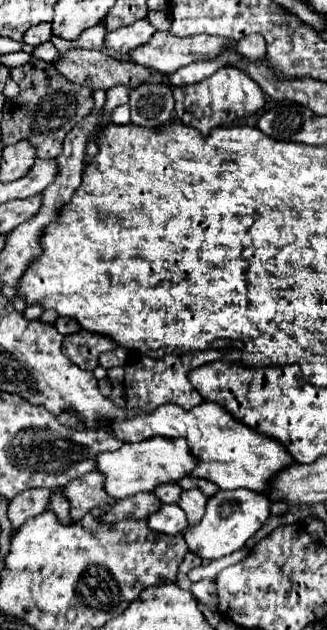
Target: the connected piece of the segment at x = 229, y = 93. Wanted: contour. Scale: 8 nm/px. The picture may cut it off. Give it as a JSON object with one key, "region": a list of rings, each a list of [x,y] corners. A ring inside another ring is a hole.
{"region":[[[225,67],[213,73],[211,77],[195,83],[195,85],[185,85],[185,87],[175,87],[173,89],[175,97],[175,111],[189,113],[191,111],[191,127],[197,129],[201,135],[207,135],[211,129],[235,121],[239,117],[257,113],[265,105],[265,93],[261,87],[241,69],[237,67]]]}

